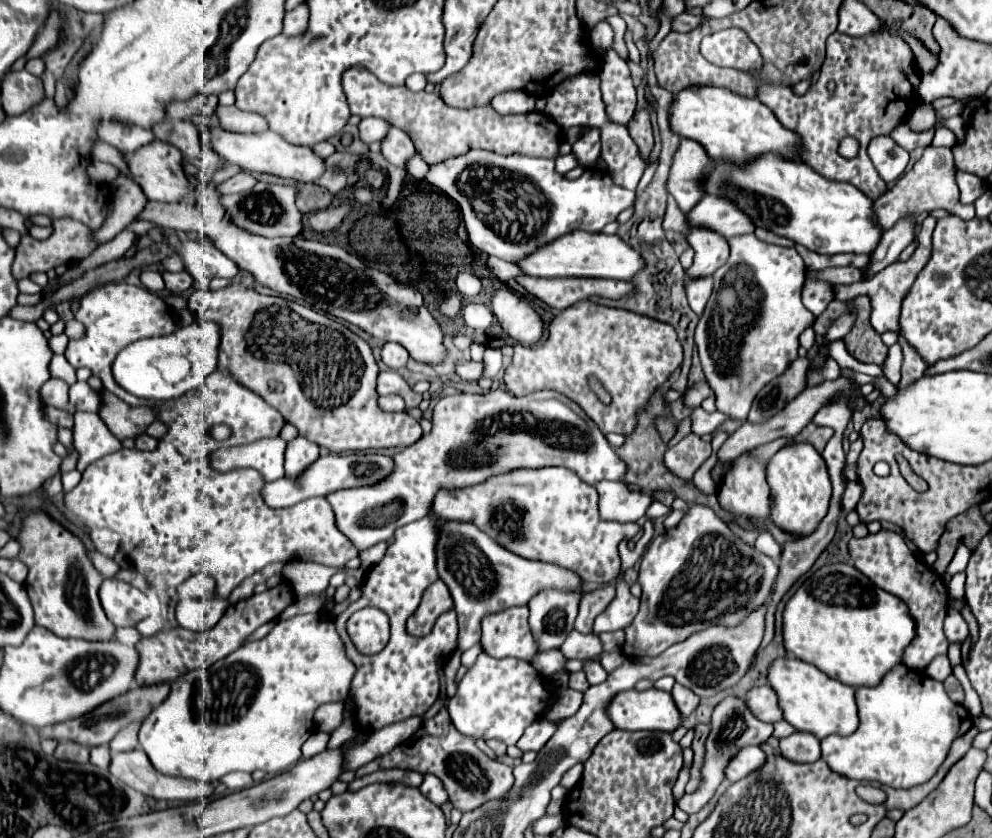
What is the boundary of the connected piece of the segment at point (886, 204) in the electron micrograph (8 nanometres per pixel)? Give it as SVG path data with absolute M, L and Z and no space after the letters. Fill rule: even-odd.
M927 146L923 156L915 162L915 166L909 172L905 172L883 196L879 196L875 200L875 214L879 214L879 224L883 226L883 230L887 230L899 218L903 218L907 214L933 212L937 208L949 210L951 214L955 214L963 220L975 218L975 206L963 206L959 202L959 188L957 188L957 182L955 182L951 148Z

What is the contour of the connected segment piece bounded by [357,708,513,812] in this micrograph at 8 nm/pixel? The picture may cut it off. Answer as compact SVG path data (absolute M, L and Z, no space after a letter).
M445 708L439 710L433 718L427 718L411 738L395 746L391 752L377 756L369 764L357 768L357 776L371 774L379 768L403 768L419 770L421 774L435 774L443 782L453 808L461 812L471 812L489 800L507 798L509 790L513 788L511 766L503 764L501 760L489 758L475 746L469 736L457 732Z

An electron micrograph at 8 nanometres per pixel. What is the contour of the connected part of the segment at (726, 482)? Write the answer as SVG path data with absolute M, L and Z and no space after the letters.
M751 456L733 460L731 470L725 474L719 488L719 504L735 516L769 516L769 486L765 480L765 466Z

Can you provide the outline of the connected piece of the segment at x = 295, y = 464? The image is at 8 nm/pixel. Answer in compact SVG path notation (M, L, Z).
M303 436L293 438L287 444L285 452L285 474L287 476L297 476L301 474L311 462L319 458L319 446L315 442L309 442Z

